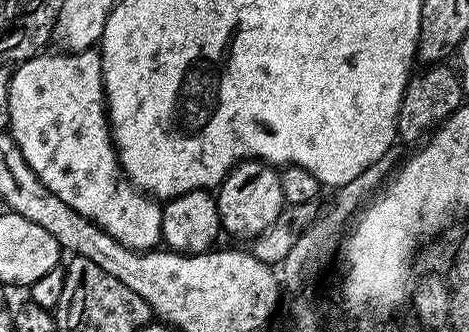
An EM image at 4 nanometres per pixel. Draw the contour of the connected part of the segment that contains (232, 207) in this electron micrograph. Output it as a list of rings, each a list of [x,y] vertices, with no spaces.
[[[259,160],[239,162],[224,177],[224,181],[215,191],[215,196],[223,233],[233,234],[234,237],[245,238],[245,240],[251,240],[266,232],[266,228],[270,228],[274,220],[278,220],[278,216],[286,210],[280,183],[280,170]]]

